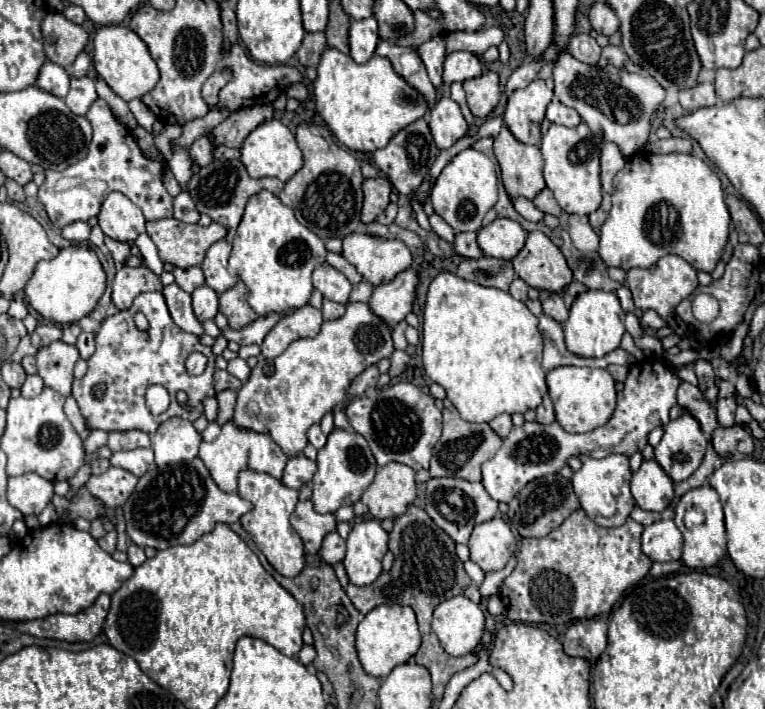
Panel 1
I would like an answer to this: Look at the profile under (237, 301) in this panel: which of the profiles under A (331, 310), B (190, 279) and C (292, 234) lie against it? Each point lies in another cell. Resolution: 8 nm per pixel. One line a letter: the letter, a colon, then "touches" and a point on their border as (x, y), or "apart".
A: apart
B: apart
C: touches (247, 297)

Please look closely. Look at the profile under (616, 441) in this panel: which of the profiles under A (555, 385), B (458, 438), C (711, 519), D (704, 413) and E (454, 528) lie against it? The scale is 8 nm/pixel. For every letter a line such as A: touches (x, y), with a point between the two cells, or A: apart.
A: touches (594, 428)
B: touches (487, 460)
C: apart
D: touches (676, 392)
E: touches (487, 492)

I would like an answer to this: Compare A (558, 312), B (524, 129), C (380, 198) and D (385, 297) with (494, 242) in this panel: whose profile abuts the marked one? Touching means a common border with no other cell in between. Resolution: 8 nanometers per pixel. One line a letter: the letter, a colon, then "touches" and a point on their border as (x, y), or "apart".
A: apart
B: apart
C: apart
D: apart

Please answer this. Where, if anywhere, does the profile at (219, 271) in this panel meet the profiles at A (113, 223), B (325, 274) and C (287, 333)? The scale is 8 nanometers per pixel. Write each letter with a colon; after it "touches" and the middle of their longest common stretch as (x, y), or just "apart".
A: apart
B: apart
C: apart

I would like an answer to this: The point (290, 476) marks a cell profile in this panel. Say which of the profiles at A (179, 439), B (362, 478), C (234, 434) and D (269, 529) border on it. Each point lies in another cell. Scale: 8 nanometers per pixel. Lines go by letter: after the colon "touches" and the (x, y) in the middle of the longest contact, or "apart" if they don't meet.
A: apart
B: touches (314, 474)
C: touches (284, 468)
D: touches (288, 486)

